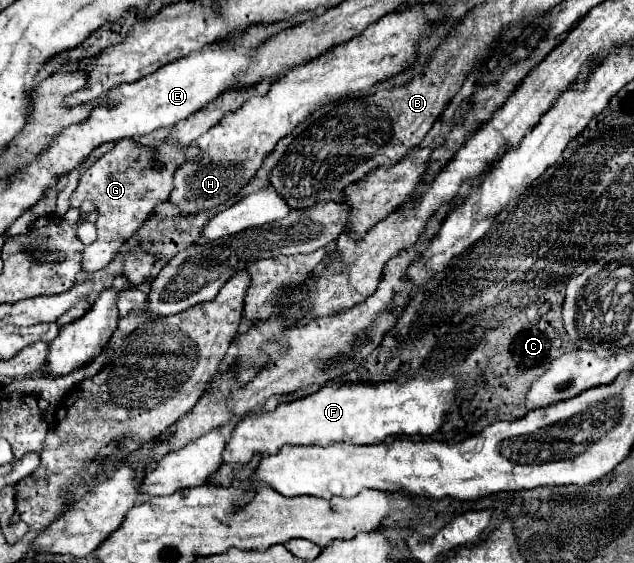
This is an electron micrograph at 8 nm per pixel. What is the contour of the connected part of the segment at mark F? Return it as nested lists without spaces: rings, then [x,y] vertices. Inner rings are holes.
[[[443,375],[439,379],[401,377],[379,385],[345,383],[321,387],[303,399],[277,405],[275,411],[249,413],[235,425],[231,441],[223,449],[219,471],[213,473],[205,485],[229,487],[237,471],[245,467],[255,453],[275,455],[285,445],[373,445],[383,443],[391,435],[433,435],[439,431],[445,413],[453,407],[457,391],[459,383],[455,375]]]

